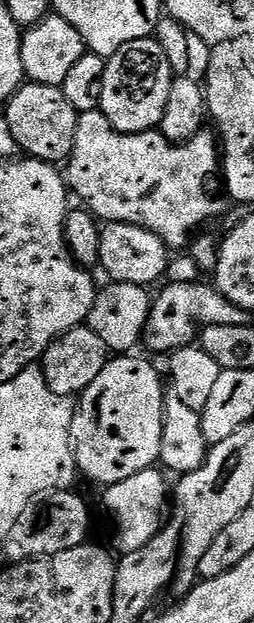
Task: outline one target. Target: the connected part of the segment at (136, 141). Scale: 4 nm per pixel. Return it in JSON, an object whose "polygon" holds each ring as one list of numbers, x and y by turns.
{"polygon":[[99,110,79,113,74,150,66,164,66,183,75,199,77,196,80,199,77,201,82,202,83,207,101,221,142,226,158,234,169,249,187,249,197,233,203,229,200,227,224,212,222,152,218,147,217,137,213,133,212,137,210,132,205,130,192,140,177,142,168,140,159,130,119,132]]}

